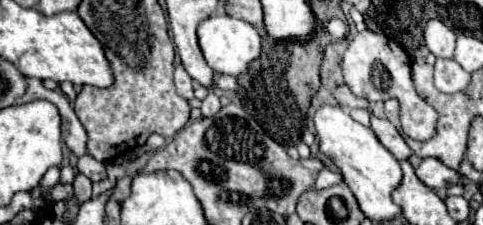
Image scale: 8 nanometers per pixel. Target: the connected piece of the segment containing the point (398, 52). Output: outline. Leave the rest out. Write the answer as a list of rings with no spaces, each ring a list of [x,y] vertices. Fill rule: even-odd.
[[[371,30],[359,32],[341,60],[343,76],[351,92],[359,98],[367,98],[369,102],[387,102],[391,98],[399,100],[401,104],[401,128],[413,140],[425,142],[427,138],[435,136],[437,126],[437,112],[417,94],[413,80],[411,80],[411,60],[407,52],[387,36],[375,34]]]

